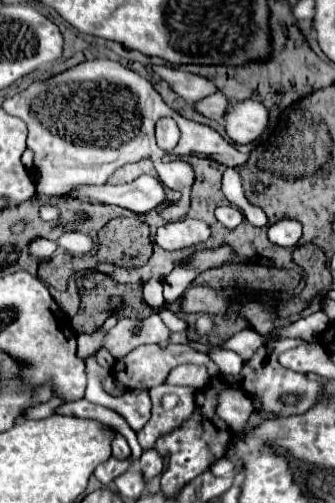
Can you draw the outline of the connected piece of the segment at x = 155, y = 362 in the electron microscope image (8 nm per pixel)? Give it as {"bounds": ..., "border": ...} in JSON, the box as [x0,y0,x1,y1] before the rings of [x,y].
{"bounds":[112,344,218,388],"border":[[[144,344],[144,346],[138,346],[134,348],[130,354],[126,354],[122,360],[116,360],[116,364],[112,366],[112,376],[116,380],[120,380],[126,388],[154,388],[154,386],[160,386],[168,372],[178,366],[178,364],[184,364],[184,362],[192,362],[192,364],[206,364],[208,366],[208,372],[210,376],[218,372],[216,364],[208,358],[208,354],[202,354],[198,350],[194,350],[190,344],[168,344],[168,346],[160,346],[160,344]]]}

